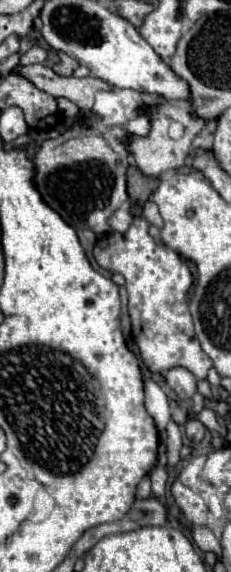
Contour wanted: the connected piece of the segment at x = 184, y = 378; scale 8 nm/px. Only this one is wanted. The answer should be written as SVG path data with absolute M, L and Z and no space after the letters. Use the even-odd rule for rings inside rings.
M174 367L174 369L168 369L164 377L166 377L166 383L172 387L172 391L178 395L178 399L190 399L194 395L196 377L188 369Z

